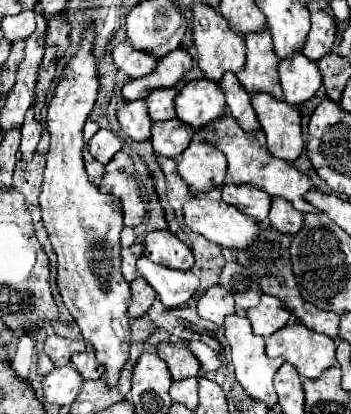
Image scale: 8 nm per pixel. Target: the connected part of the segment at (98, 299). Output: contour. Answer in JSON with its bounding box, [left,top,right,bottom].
[40,23,132,387]

